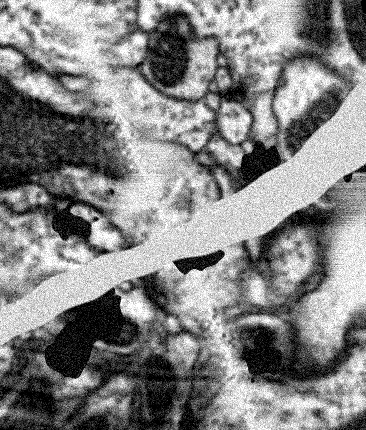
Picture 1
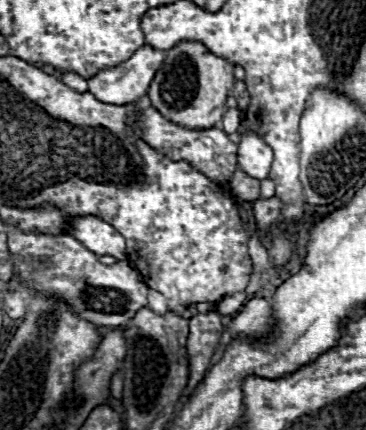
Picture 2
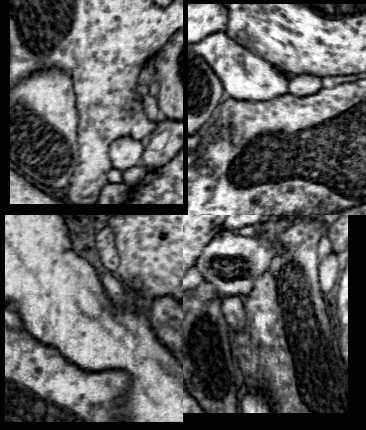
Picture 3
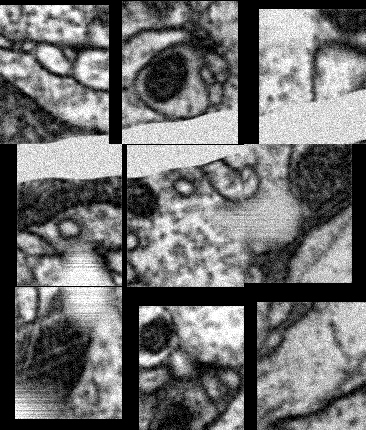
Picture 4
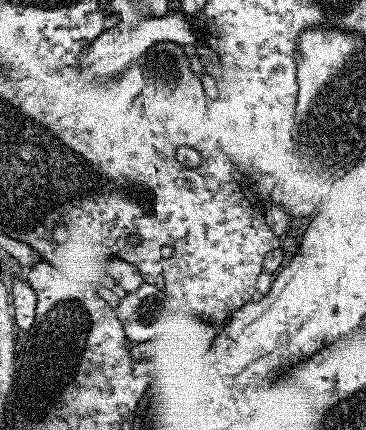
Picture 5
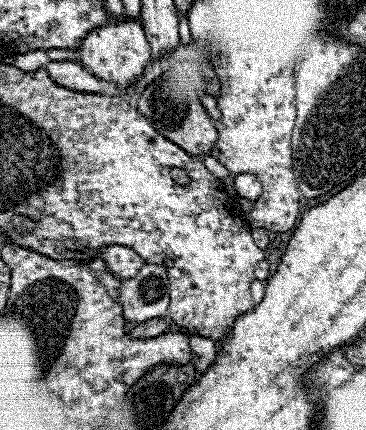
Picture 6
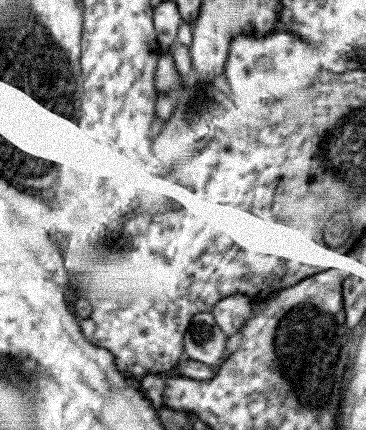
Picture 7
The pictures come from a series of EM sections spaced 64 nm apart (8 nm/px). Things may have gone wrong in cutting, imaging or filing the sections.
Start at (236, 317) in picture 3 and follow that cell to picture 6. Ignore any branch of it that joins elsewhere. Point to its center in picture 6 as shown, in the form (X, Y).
(145, 330)

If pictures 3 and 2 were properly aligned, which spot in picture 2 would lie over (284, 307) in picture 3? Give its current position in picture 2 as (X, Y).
(60, 332)

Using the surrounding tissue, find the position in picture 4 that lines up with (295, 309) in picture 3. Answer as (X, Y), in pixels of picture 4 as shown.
(66, 344)

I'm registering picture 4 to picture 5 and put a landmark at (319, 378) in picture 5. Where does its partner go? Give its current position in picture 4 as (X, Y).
(330, 427)

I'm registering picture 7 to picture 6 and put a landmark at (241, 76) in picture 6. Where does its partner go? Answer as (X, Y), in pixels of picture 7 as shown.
(128, 68)

